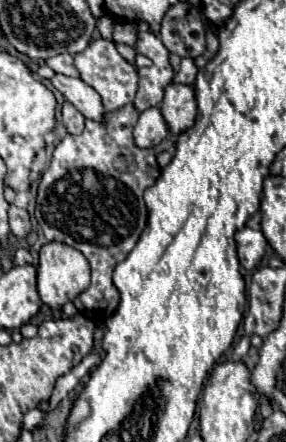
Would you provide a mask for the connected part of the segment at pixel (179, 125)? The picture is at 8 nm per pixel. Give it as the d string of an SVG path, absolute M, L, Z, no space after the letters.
M188 84L166 86L160 110L174 136L178 136L182 130L188 130L190 126L194 126L194 118L198 116L194 86L188 86Z

